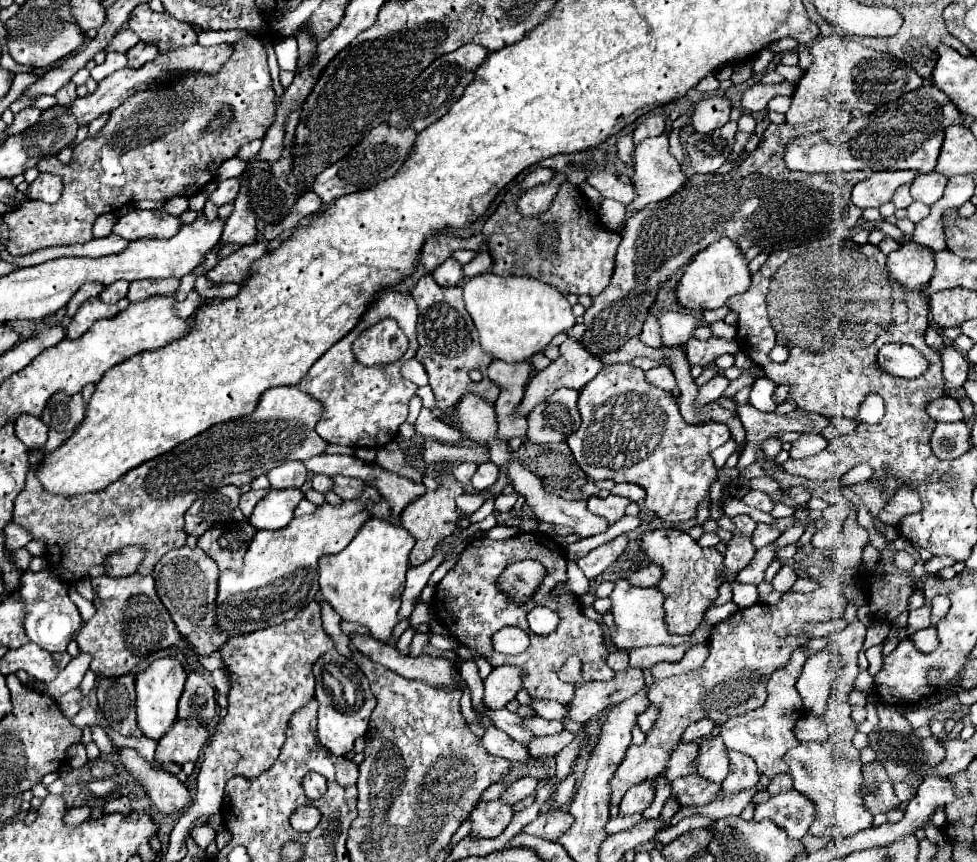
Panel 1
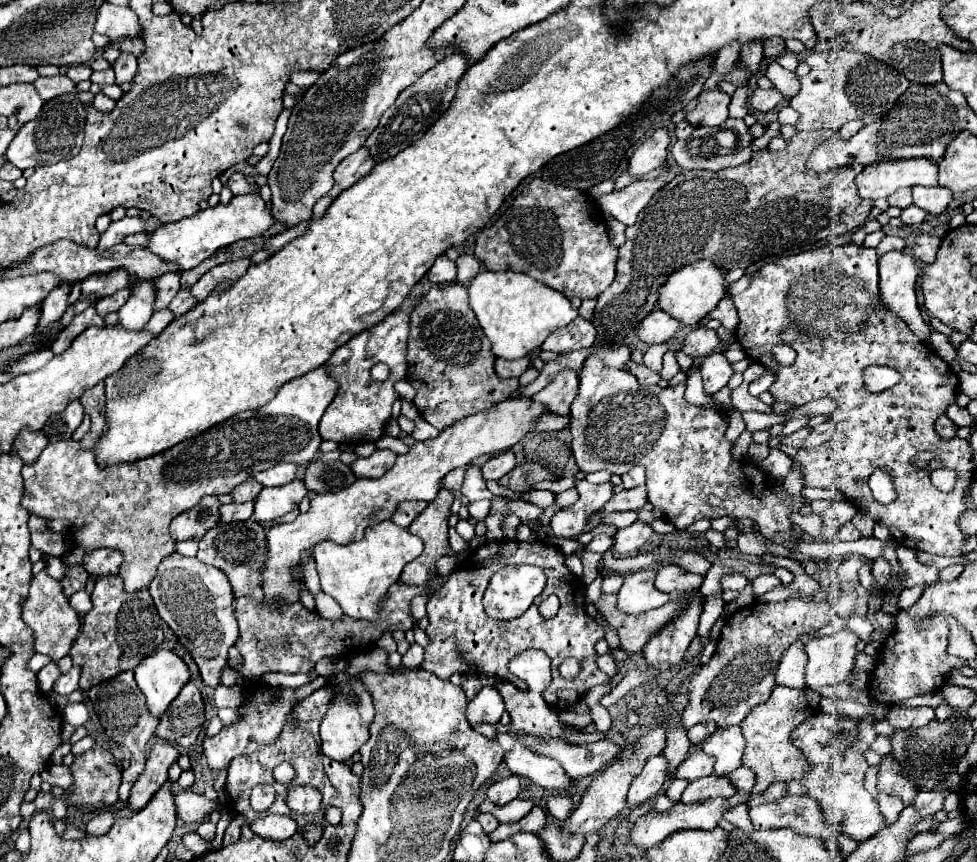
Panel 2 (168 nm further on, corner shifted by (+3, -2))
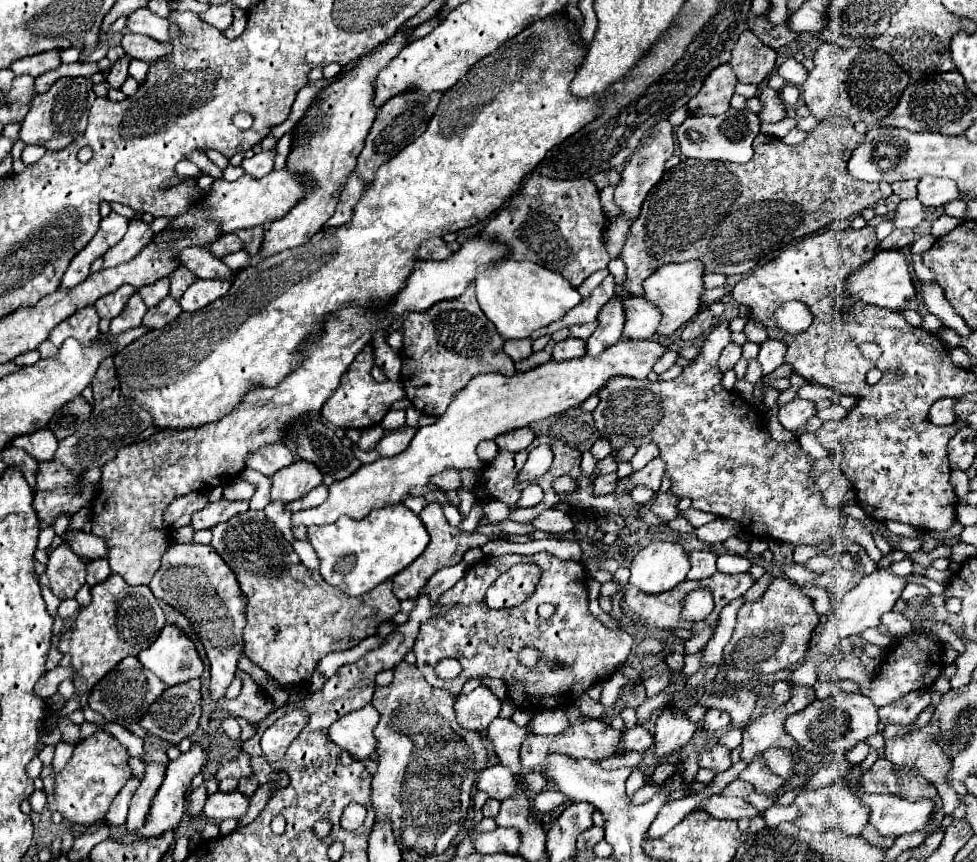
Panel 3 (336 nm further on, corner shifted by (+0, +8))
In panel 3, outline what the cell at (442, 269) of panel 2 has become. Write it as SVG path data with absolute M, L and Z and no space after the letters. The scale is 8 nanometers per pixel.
M436 238L432 242L424 242L422 250L418 250L418 256L420 260L446 260L452 256L452 250L442 238Z

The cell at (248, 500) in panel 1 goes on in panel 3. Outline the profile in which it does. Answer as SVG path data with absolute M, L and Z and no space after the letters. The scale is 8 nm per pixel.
M218 500L218 502L210 502L210 506L202 508L198 514L194 514L194 530L202 530L202 528L212 528L220 522L226 522L228 518L236 516L236 514L242 514L248 510L248 500L238 500L238 502L232 502L232 500Z

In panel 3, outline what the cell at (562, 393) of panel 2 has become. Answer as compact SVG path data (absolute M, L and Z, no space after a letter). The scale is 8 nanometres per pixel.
M566 338L566 340L562 340L554 346L552 360L554 362L564 362L564 360L572 360L572 358L582 358L584 354L586 354L586 342L584 340Z

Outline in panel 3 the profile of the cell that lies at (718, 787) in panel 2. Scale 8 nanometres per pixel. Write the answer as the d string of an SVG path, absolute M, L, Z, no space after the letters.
M740 778L726 786L726 796L746 796L750 792L754 792L754 786L750 786L748 782L744 782Z

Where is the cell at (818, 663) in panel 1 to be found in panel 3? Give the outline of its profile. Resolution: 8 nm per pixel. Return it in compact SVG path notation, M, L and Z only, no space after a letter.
M878 568L874 570L872 574L864 576L858 586L854 586L842 600L840 608L834 612L834 616L822 626L820 634L816 634L816 648L818 648L818 654L830 654L834 652L840 642L844 638L852 638L860 632L864 632L866 628L874 628L880 624L880 616L884 612L890 612L890 608L894 606L894 602L900 598L900 592L904 590L906 586L906 580L900 578L900 576L894 576L890 574L888 570L884 568Z

